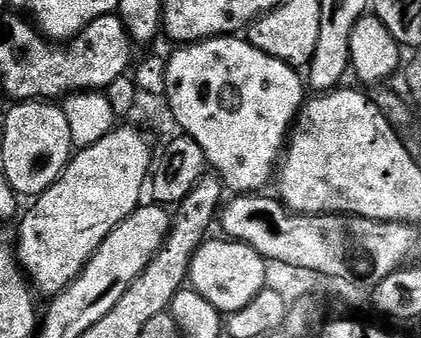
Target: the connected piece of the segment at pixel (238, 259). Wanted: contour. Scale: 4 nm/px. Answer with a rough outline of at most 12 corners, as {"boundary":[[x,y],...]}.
{"boundary":[[209,238],[193,291],[221,314],[258,298],[269,265],[250,246]]}

